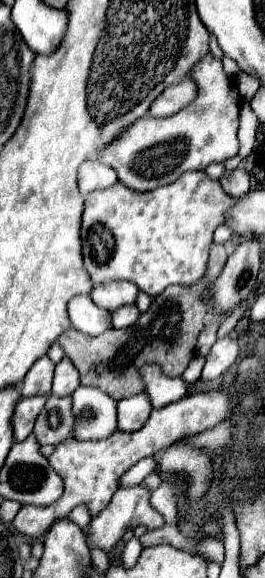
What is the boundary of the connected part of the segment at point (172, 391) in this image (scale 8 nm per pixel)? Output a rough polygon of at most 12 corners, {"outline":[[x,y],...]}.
{"outline":[[157,365],[139,369],[153,407],[187,395],[181,377],[165,377]]}

